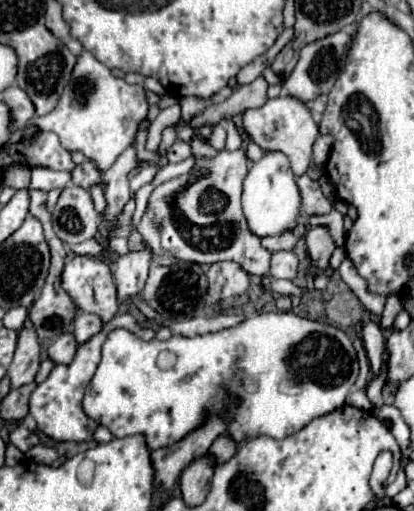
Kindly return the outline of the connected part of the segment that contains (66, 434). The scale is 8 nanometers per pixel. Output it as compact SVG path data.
M121 314L115 316L111 322L107 322L103 326L103 334L97 334L95 338L91 338L91 342L85 342L83 346L77 348L75 360L69 366L55 366L49 374L49 378L45 382L41 382L35 392L31 394L31 410L29 414L35 418L37 422L37 432L49 436L55 442L89 442L93 440L93 432L97 428L97 424L87 418L87 414L81 408L81 400L83 400L83 390L89 384L89 380L95 374L95 368L99 364L99 356L101 356L101 346L107 340L107 334L113 332L115 328L125 328L133 334L137 334L143 340L153 340L155 332L141 328L135 318L131 314Z

